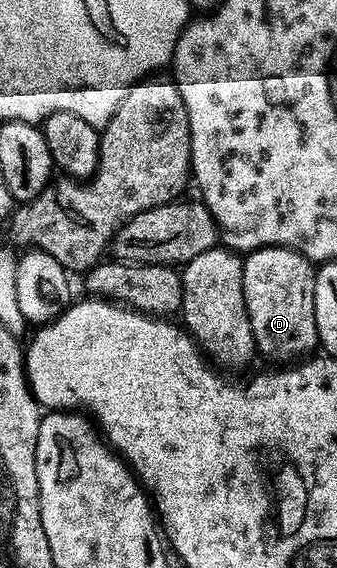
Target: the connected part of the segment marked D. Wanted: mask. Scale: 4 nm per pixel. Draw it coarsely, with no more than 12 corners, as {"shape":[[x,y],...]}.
{"shape":[[287,246],[242,258],[257,353],[319,345],[315,263]]}

